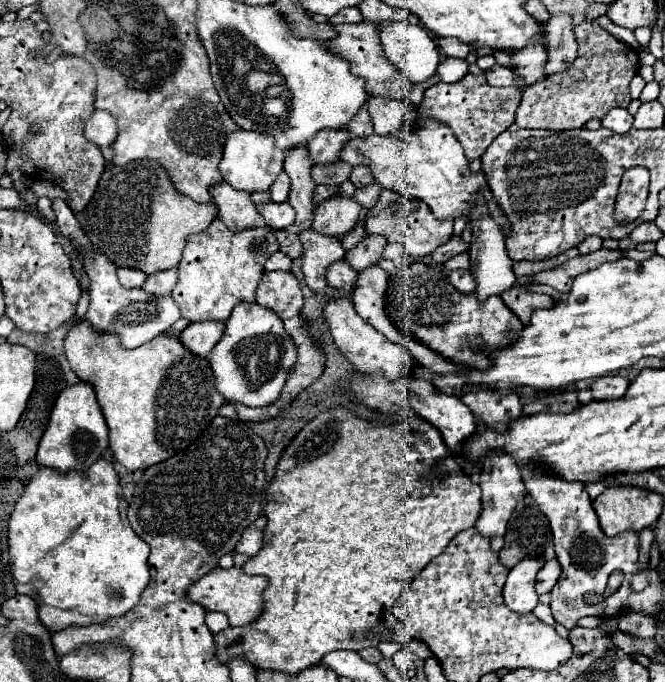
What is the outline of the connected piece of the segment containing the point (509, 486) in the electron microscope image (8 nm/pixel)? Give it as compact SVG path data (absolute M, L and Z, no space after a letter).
M493 450L493 454L485 454L483 464L489 464L489 468L483 470L483 476L479 480L479 486L483 492L483 512L481 512L481 520L477 520L477 524L475 524L475 530L485 538L499 538L499 536L505 536L507 522L509 522L515 506L527 494L527 490L521 484L521 474L519 474L517 462L507 452Z

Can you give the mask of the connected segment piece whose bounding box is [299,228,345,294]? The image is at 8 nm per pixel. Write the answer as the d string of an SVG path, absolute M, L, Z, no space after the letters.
M303 230L299 234L303 244L303 274L307 280L307 286L315 294L329 294L329 284L325 280L325 272L329 270L329 264L341 260L345 256L341 248L339 238L323 236L315 230Z

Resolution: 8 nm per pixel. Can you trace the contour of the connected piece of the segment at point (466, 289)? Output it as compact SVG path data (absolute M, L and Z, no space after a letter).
M453 270L449 274L449 284L453 284L453 288L461 290L463 294L471 294L475 290L475 282L473 282L469 270Z

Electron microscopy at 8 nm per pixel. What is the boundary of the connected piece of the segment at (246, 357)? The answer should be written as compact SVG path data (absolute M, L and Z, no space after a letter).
M237 304L225 322L221 342L209 354L209 366L221 396L231 404L265 408L273 404L297 362L297 344L285 334L281 318L259 304Z

